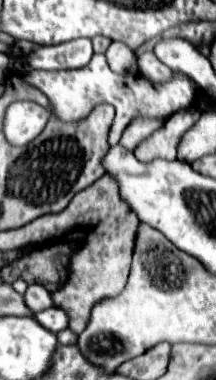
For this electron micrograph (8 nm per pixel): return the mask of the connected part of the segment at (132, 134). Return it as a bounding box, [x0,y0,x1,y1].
[120,118,168,150]

